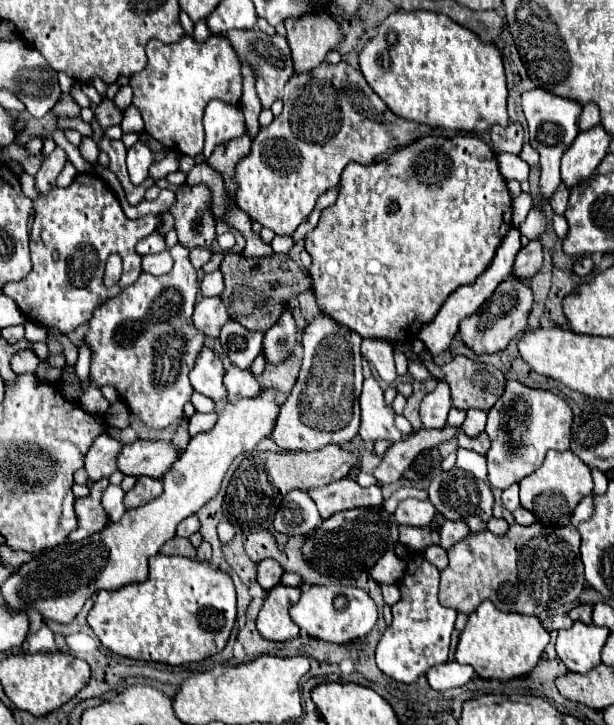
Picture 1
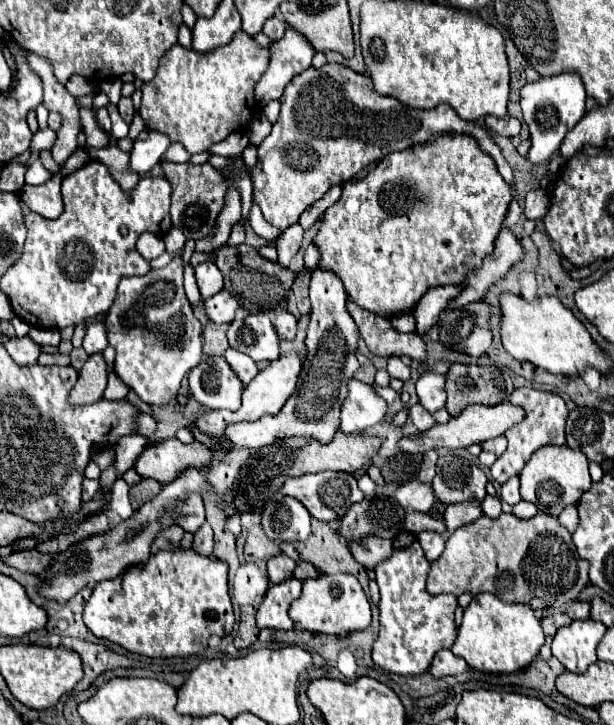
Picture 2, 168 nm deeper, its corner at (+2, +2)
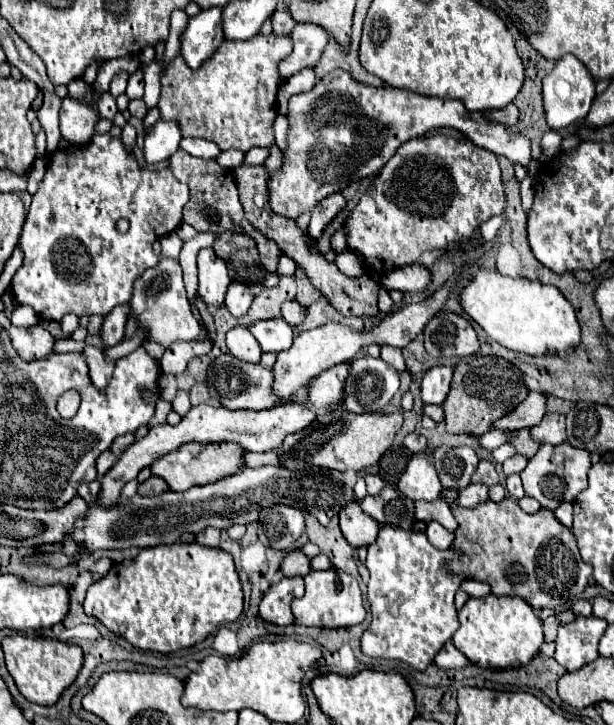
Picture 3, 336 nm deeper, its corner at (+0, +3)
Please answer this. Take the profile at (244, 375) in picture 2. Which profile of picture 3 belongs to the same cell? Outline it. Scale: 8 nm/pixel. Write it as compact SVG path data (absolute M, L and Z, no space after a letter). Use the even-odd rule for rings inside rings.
M236 326L226 334L226 344L228 344L228 352L248 364L258 364L260 362L260 346L258 342L252 338L252 334L248 332L246 326Z

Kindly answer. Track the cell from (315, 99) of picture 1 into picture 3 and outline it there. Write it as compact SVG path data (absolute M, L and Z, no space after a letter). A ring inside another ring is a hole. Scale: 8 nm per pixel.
M332 70L310 92L294 94L288 100L286 118L286 150L282 152L282 166L268 174L268 202L274 214L290 220L302 212L310 212L320 200L340 192L350 182L374 176L396 148L412 138L424 136L432 128L452 126L476 146L496 152L496 156L506 156L522 166L530 162L528 138L508 132L498 122L488 122L482 112L468 112L460 100L416 96L390 86L368 86L352 78L346 70Z

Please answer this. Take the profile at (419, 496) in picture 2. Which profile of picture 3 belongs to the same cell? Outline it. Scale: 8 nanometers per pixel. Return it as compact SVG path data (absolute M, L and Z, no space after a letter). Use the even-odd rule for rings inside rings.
M422 452L414 454L414 458L408 462L408 468L398 482L400 494L404 494L406 498L410 498L414 502L416 500L432 502L440 496L442 486L440 486L438 474L430 462L432 462L432 456L424 456Z

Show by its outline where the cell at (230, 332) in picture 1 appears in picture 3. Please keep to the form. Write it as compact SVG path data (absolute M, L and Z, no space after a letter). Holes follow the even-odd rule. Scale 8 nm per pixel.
M272 318L272 320L258 320L248 326L256 342L260 344L262 352L282 352L292 346L292 328L282 320L282 318Z

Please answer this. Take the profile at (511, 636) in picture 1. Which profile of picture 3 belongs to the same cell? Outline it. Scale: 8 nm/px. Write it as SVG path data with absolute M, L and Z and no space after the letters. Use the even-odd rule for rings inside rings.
M494 596L486 598L468 598L464 608L458 612L460 628L454 634L454 646L476 666L480 668L516 668L528 664L544 642L542 620L534 614L534 608L528 606L522 598L516 596Z

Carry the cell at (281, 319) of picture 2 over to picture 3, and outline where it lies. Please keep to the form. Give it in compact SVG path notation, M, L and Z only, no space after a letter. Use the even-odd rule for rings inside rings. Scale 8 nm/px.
M292 300L292 302L284 302L282 304L282 318L290 324L290 326L300 326L304 322L304 308Z

